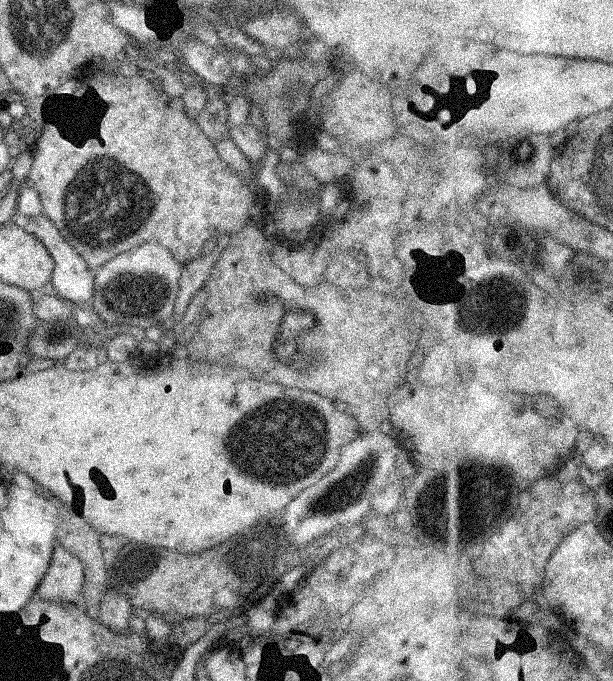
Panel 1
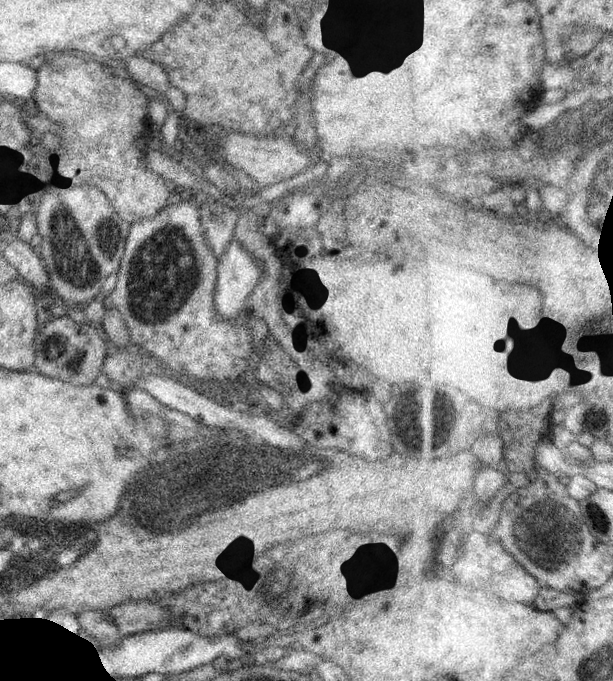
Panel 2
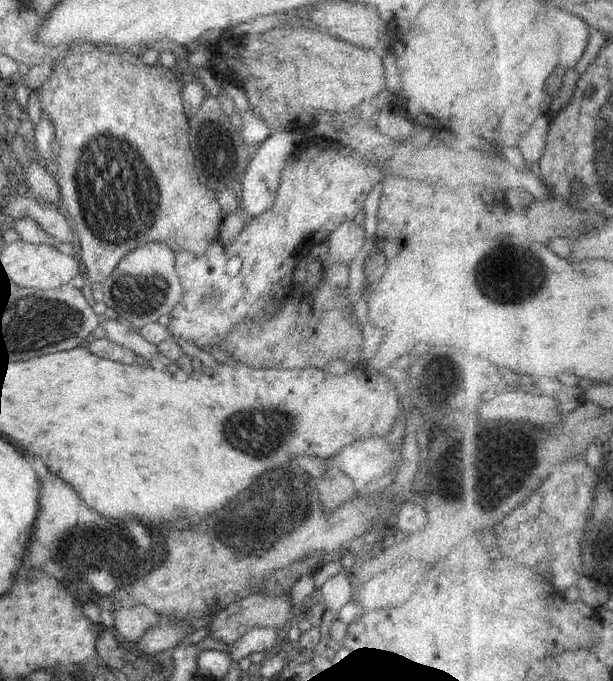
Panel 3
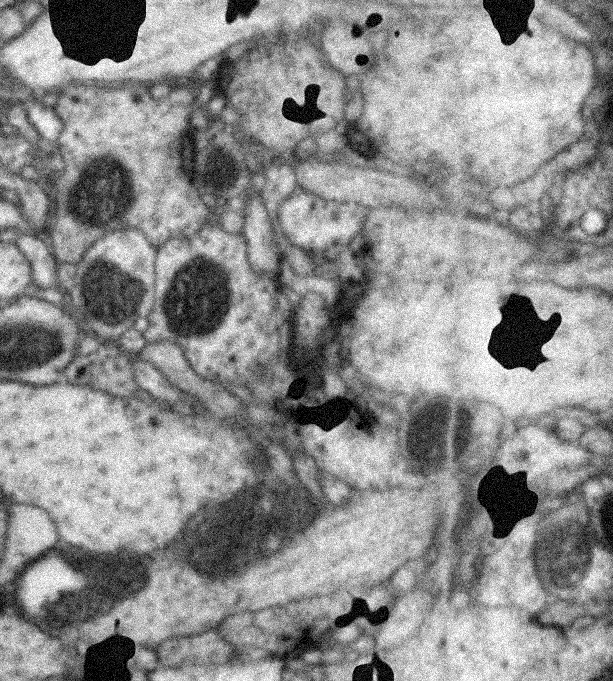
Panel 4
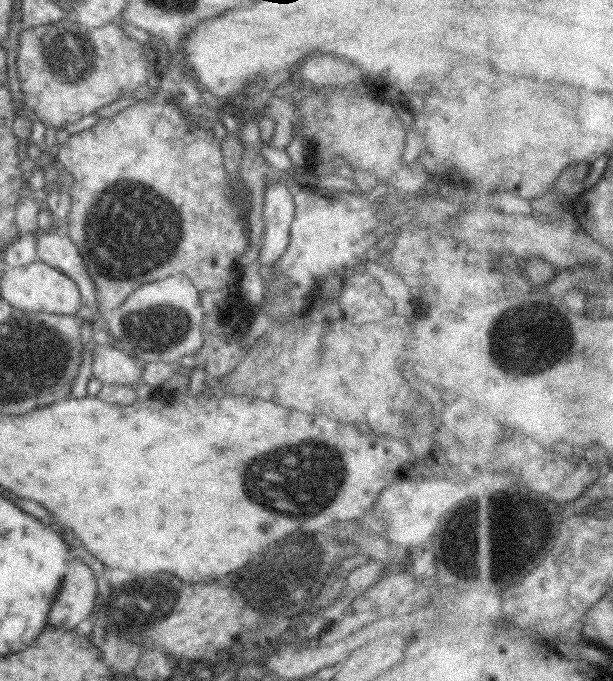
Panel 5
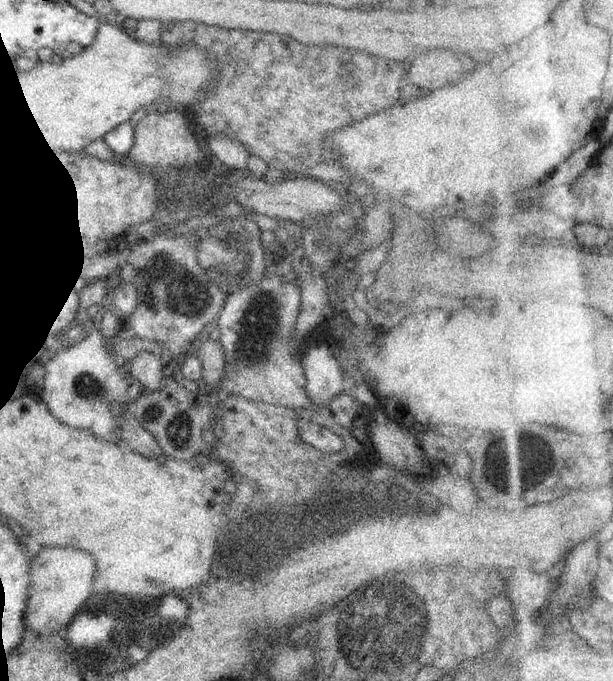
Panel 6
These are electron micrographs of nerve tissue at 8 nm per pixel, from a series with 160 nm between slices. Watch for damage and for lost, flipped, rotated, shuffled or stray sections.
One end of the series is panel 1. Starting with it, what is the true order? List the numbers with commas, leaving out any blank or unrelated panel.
1, 5, 3, 4, 2, 6

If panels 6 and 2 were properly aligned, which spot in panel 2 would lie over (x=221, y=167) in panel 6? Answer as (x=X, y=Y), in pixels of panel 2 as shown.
(x=144, y=107)

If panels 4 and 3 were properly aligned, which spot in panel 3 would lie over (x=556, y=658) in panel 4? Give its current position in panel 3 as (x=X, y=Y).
(x=593, y=639)

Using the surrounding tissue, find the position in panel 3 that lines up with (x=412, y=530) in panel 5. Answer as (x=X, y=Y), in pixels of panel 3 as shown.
(x=390, y=469)

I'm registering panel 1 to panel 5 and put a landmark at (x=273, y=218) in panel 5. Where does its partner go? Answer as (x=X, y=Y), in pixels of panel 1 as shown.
(x=241, y=186)

